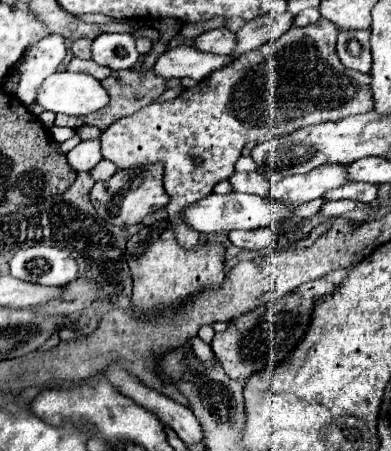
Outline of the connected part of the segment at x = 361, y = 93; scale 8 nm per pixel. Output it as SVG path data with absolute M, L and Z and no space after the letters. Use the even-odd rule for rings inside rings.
M320 18L316 24L308 24L304 28L292 26L280 38L272 40L268 46L242 54L236 62L228 64L210 74L210 80L198 82L194 88L186 88L178 98L166 102L150 102L148 106L140 108L132 116L116 120L108 130L102 132L102 156L116 164L118 170L130 166L144 166L152 162L164 162L164 188L170 196L166 212L172 222L180 224L176 228L176 238L184 248L194 248L198 244L198 232L188 228L182 220L184 208L210 196L214 186L222 180L228 180L234 174L236 160L240 158L242 148L248 142L260 144L272 138L288 136L292 130L320 124L328 120L342 120L348 114L362 114L372 110L372 88L370 76L362 72L348 70L340 64L336 56L336 34L338 28L330 22ZM194 158L200 158L200 164L194 164Z

